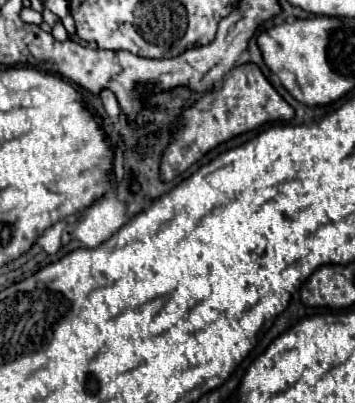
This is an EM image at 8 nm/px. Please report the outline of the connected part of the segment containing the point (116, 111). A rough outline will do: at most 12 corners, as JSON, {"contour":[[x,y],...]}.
{"contour":[[102,91],[102,103],[108,117],[118,117],[120,107],[110,91]]}

